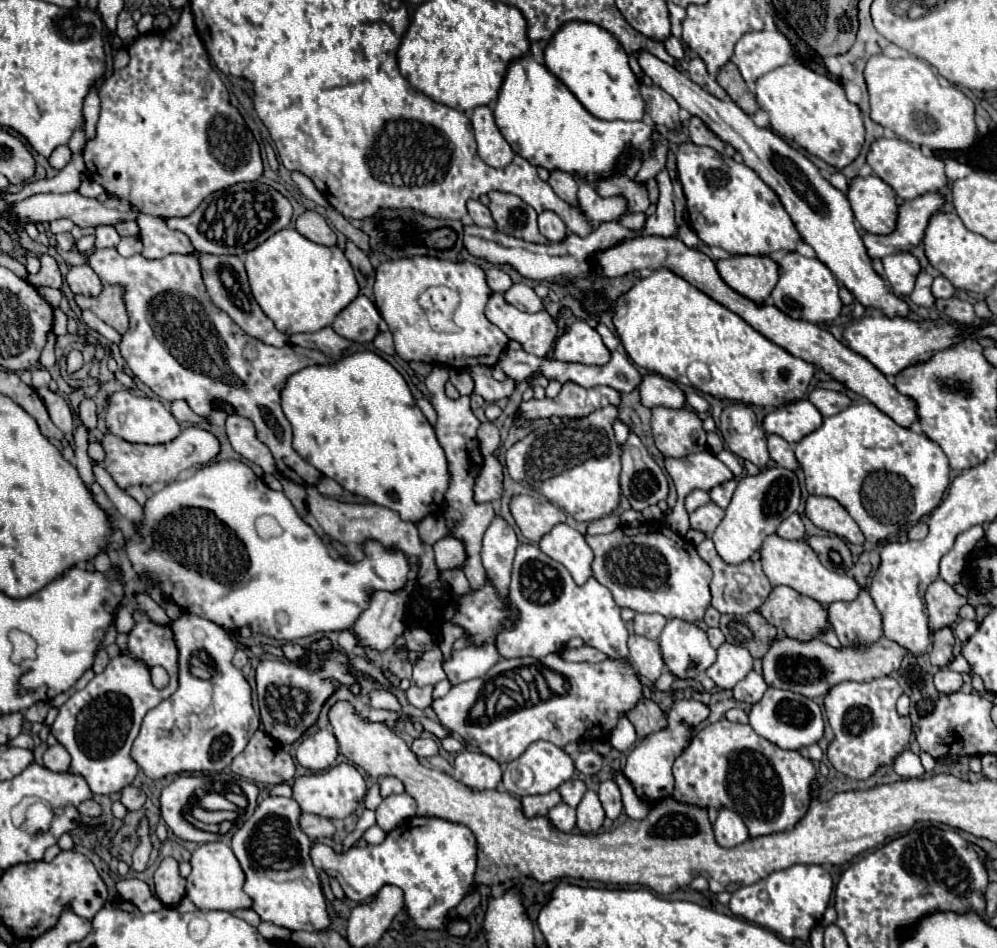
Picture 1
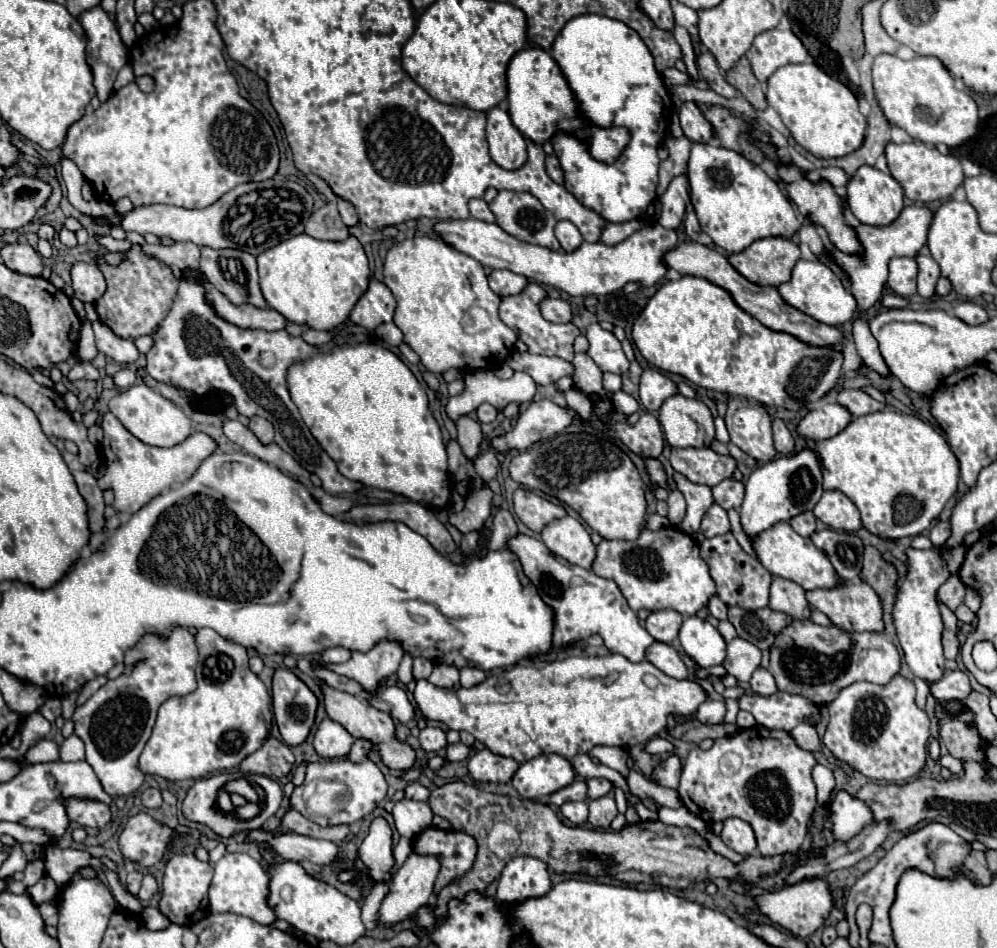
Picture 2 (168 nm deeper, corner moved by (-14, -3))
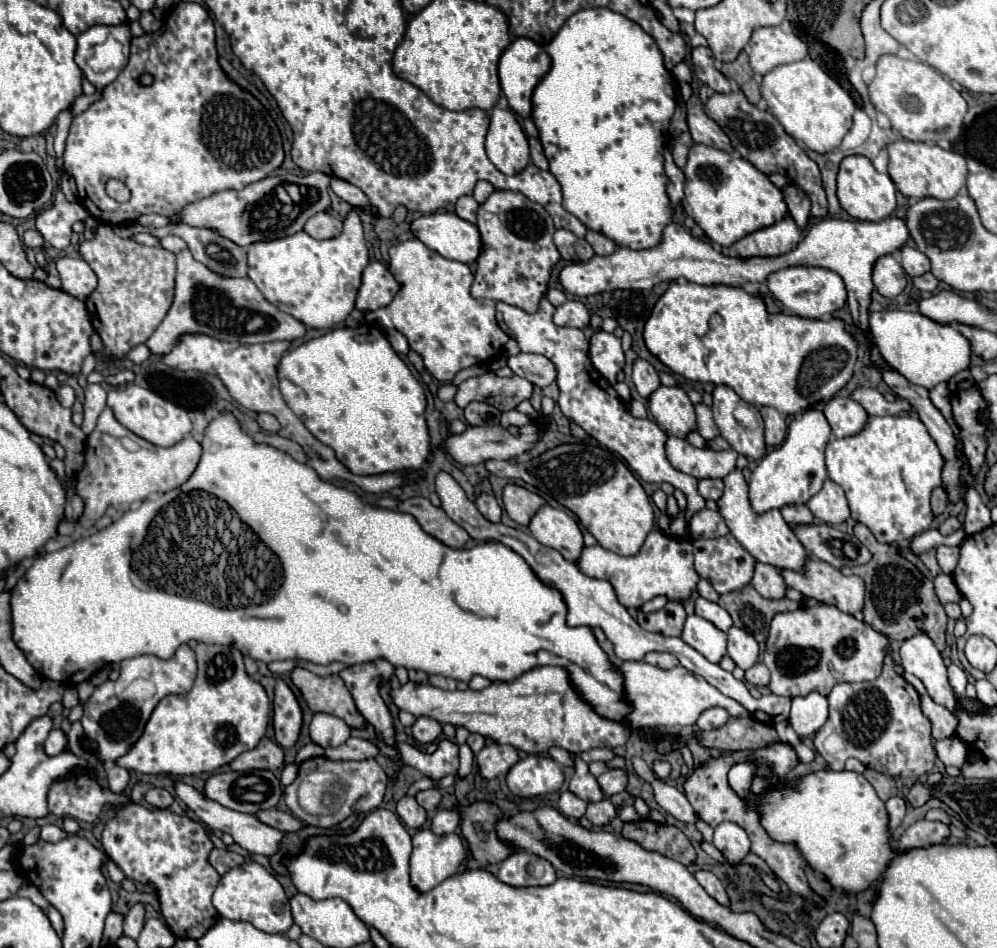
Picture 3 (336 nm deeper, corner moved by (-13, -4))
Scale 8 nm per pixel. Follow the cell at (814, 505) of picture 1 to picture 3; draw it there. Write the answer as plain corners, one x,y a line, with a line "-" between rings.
826,479
820,493
808,501
808,507
814,517
818,517
822,523
828,525
846,523
850,517
850,507
842,487
830,479

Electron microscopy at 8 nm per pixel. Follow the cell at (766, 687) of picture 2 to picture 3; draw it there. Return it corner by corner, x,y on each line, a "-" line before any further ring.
756,663
754,667
750,667
746,671
746,681
756,685
756,687
766,687
768,681
770,681
770,671
766,669
764,663

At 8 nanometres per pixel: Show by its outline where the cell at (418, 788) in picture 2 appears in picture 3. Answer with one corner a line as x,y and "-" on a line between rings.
438,789
418,791
418,793
416,793
416,801
418,801
426,811
432,811
432,809
436,809
438,803
440,803
440,793
438,793

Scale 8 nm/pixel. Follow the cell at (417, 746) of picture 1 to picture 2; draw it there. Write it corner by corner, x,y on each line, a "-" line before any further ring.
427,726
421,730
419,734
419,744
423,750
427,752
437,752
441,748
447,746
447,740
445,740
445,732
441,728
433,728
433,726

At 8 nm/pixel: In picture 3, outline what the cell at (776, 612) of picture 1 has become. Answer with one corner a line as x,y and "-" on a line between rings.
756,563
752,585
766,599
782,599
782,597
786,597
786,583
782,581
780,571
776,567
772,567
772,565

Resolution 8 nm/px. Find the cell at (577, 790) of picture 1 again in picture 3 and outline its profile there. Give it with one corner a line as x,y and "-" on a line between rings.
610,769
610,771
606,771
598,777
598,785
600,785
600,789
604,791
606,797
620,793
620,791
626,789
626,771

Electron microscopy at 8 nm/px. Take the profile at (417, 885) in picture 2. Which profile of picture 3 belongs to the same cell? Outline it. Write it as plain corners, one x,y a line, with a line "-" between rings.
420,829
412,837
410,883
420,893
426,893
454,875
464,859
466,851
456,833
434,835
430,829

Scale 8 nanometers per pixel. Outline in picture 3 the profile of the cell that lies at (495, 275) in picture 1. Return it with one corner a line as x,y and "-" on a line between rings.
494,191
478,209
478,223
484,257
478,257
472,297
504,301
528,313
538,309
540,297
546,293
550,269
558,263
560,253
554,245
554,223
546,209
518,191

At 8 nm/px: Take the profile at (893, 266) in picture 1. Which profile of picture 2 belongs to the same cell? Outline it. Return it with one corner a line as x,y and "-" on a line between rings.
893,258
889,262
889,278
887,284
889,288
899,294
899,296
913,296
917,292
915,284
915,258

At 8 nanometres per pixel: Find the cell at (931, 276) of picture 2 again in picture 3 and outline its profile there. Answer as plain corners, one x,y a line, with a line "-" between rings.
902,247
900,249
900,259
902,259
902,267
904,267
904,271
908,273
908,277
920,277
922,273
928,273
930,271
930,259
922,253
922,251
918,251
918,249
914,249
914,247

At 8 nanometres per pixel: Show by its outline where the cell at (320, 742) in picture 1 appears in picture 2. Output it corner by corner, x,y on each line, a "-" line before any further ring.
323,718
313,736
313,746
323,758
345,758
351,750
351,744
353,736
331,718

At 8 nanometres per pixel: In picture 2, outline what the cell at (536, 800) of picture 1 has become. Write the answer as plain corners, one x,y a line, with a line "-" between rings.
575,780
569,786
557,790
555,794
549,796
549,804
551,806
561,806
563,802
571,802
571,800
589,800
587,796
587,782
585,780

